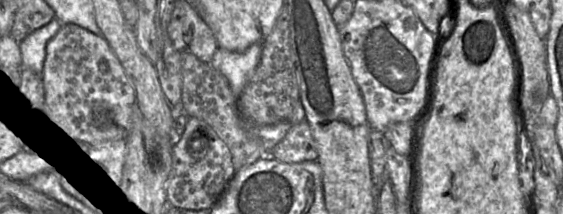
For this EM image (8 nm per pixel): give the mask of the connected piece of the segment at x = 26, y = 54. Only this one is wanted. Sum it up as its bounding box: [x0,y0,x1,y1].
[19,17,62,75]

